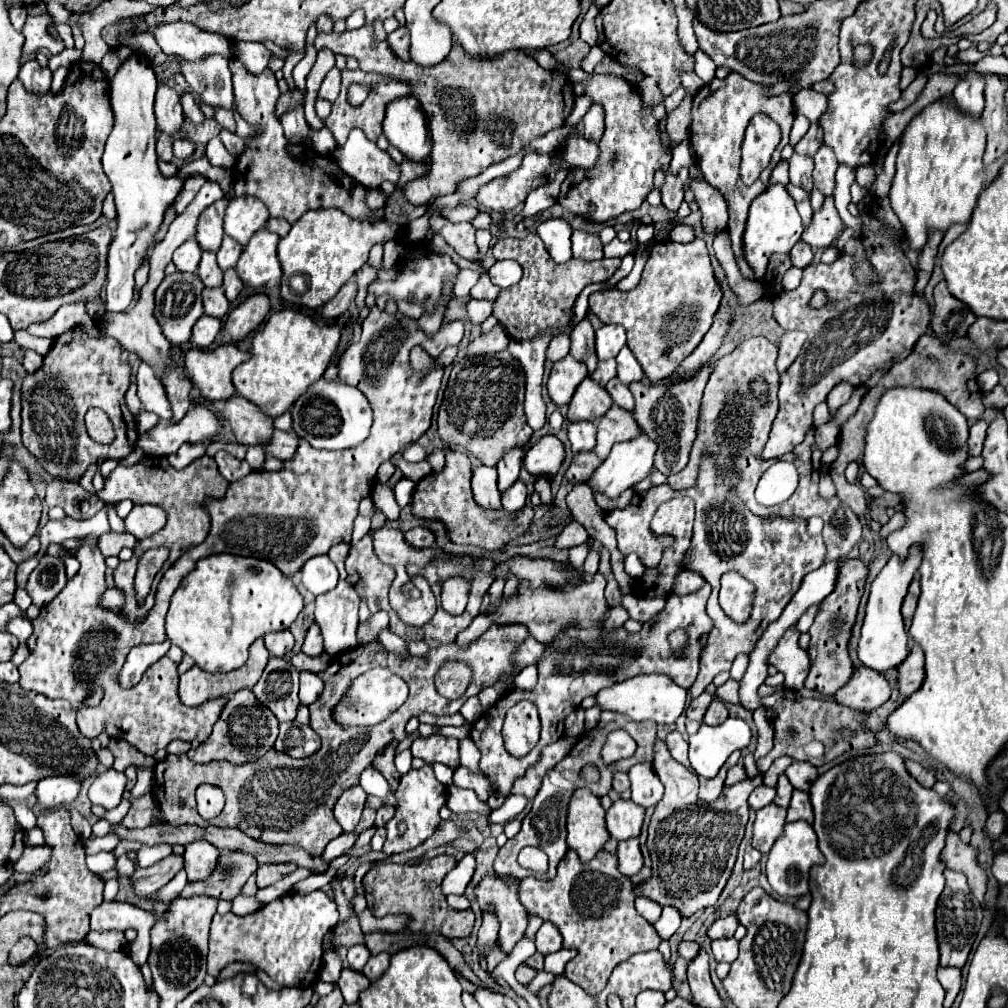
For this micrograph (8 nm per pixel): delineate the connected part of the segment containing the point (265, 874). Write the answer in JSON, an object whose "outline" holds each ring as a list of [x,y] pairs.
{"outline":[[[287,862],[287,864],[263,864],[263,866],[257,868],[257,874],[255,874],[257,876],[257,886],[267,888],[273,882],[281,880],[283,876],[291,874],[295,868],[297,868],[297,864],[293,864],[293,862]]]}

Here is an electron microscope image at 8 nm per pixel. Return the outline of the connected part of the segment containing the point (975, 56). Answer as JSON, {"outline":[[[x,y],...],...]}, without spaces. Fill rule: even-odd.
{"outline":[[[972,46],[966,51],[958,51],[956,56],[954,57],[957,62],[964,63],[967,65],[973,65],[977,63],[979,60],[986,56],[986,52],[981,52],[977,49],[976,46]]]}

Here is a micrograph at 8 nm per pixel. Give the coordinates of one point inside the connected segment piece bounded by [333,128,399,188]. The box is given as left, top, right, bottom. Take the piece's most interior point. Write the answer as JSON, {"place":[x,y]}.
{"place":[359,158]}

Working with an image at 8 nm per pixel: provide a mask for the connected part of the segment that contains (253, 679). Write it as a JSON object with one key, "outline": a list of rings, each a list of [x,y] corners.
{"outline":[[[263,638],[255,640],[249,648],[249,660],[243,668],[225,674],[209,674],[193,666],[179,676],[179,700],[187,706],[199,706],[205,700],[233,696],[243,688],[253,688],[267,666],[269,650],[263,644]]]}

